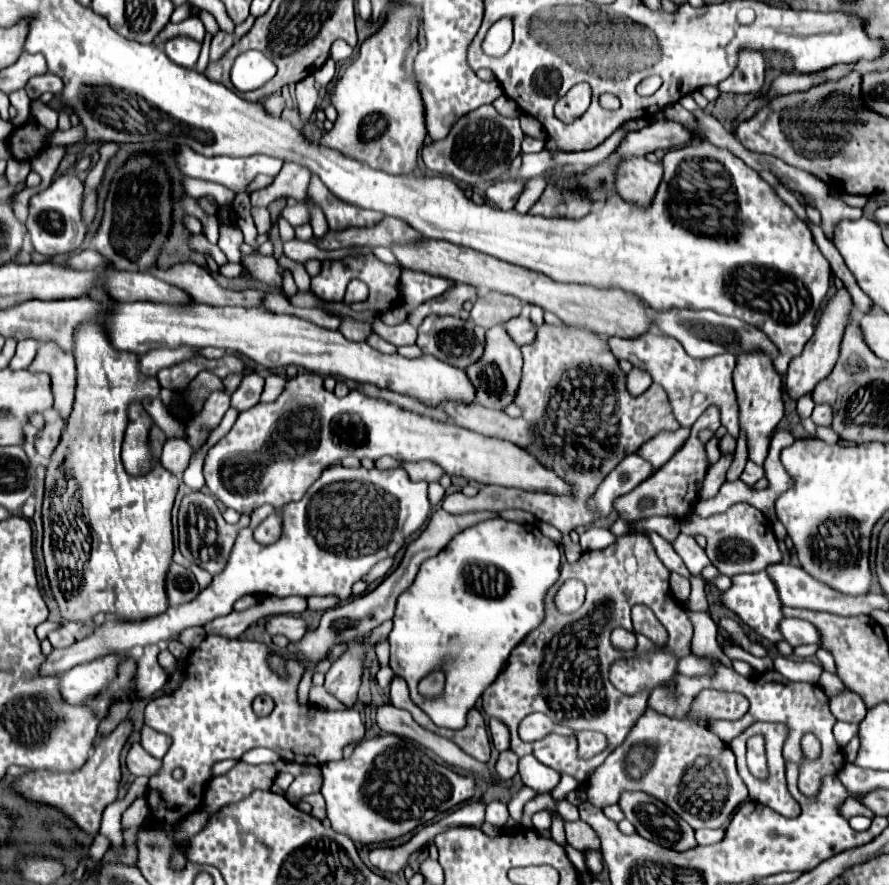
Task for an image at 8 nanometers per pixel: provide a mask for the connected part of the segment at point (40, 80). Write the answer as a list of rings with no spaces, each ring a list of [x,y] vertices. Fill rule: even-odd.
[[[42,74],[42,76],[34,76],[30,80],[30,84],[26,84],[26,92],[30,100],[40,98],[44,92],[52,92],[52,94],[60,94],[64,90],[64,82],[62,78],[54,76],[54,74]]]

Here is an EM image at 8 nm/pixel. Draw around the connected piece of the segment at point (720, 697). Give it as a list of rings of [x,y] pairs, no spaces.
[[[702,690],[682,720],[648,708],[630,728],[626,740],[590,776],[588,802],[604,808],[616,804],[622,790],[642,790],[668,804],[686,822],[690,818],[728,818],[748,798],[748,788],[736,772],[732,750],[710,730],[710,722],[742,718],[748,706],[742,694]]]

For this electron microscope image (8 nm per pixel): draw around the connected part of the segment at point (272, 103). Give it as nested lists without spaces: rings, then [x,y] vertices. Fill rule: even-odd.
[[[272,94],[268,100],[264,100],[264,106],[268,112],[272,112],[272,116],[280,116],[282,110],[286,108],[286,102],[284,102],[282,94]]]

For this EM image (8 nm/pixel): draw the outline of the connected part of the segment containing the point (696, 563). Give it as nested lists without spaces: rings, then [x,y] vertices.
[[[680,532],[678,538],[672,542],[672,546],[678,552],[678,556],[684,560],[684,564],[688,566],[688,570],[690,570],[692,575],[700,575],[702,568],[710,564],[710,560],[704,554],[704,550],[688,534],[682,534]]]

